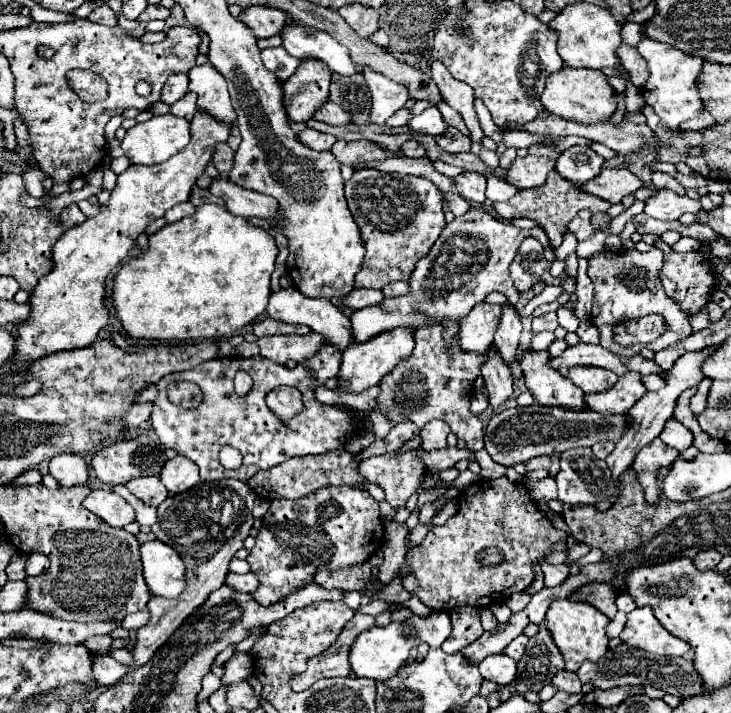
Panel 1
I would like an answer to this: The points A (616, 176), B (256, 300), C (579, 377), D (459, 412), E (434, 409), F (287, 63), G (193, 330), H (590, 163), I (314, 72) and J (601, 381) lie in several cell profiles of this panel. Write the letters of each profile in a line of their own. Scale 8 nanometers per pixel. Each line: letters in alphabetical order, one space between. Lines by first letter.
A
B G
C J
D E
F
H
I

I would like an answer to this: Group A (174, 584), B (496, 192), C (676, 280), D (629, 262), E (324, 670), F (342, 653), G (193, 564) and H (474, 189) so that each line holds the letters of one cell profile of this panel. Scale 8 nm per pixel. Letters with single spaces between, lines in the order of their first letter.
A
B
C
D
E F
G
H

